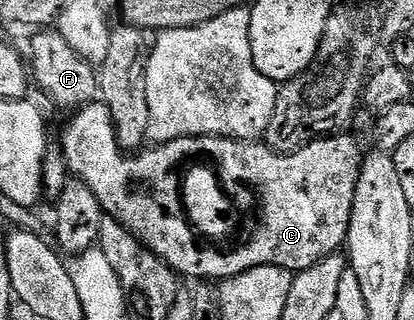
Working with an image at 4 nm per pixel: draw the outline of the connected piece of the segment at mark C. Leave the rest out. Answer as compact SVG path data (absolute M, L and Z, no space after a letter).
M95 101L89 103L87 107L79 107L67 119L70 120L67 121L66 128L62 131L62 144L60 144L61 153L66 159L67 172L73 178L79 179L81 183L86 183L88 189L92 189L96 201L100 201L103 212L109 218L124 225L128 233L135 235L148 250L162 258L179 276L187 275L190 279L198 279L194 281L214 281L210 279L225 281L257 267L283 267L286 271L297 273L335 254L341 248L338 246L346 243L346 234L350 232L354 190L364 158L364 151L358 148L357 141L350 136L350 133L315 137L305 147L301 147L299 151L293 151L291 155L281 155L279 151L272 150L262 141L220 139L217 135L193 135L171 143L150 145L137 153L127 153L118 143L114 122L105 103Z

